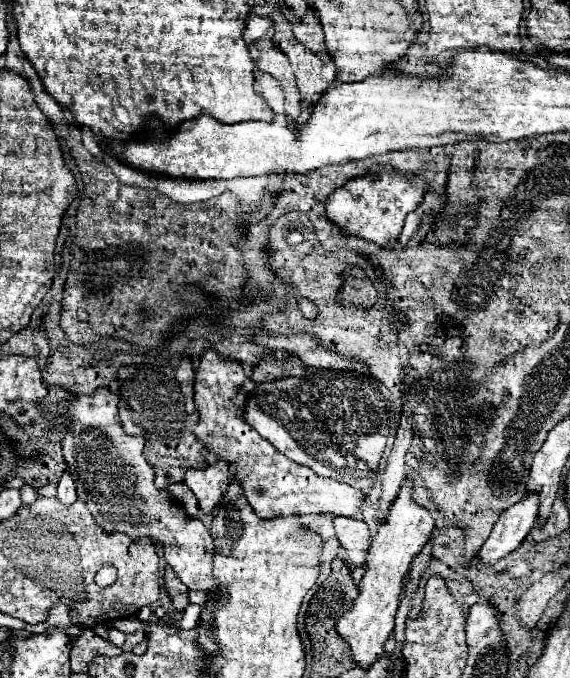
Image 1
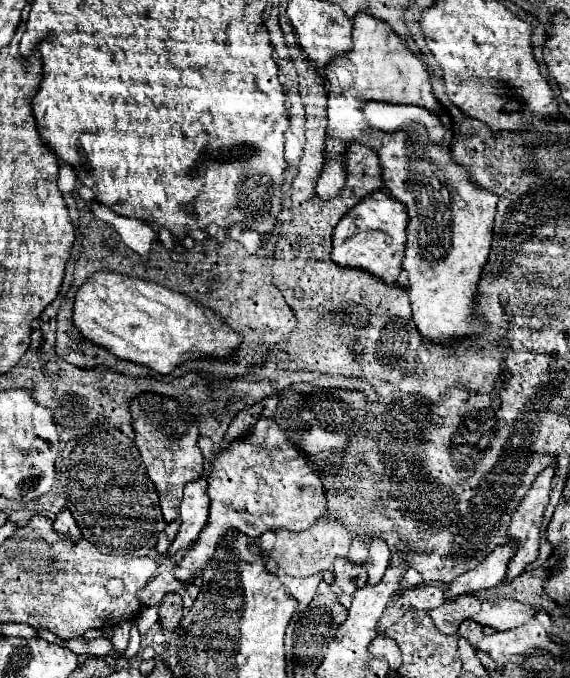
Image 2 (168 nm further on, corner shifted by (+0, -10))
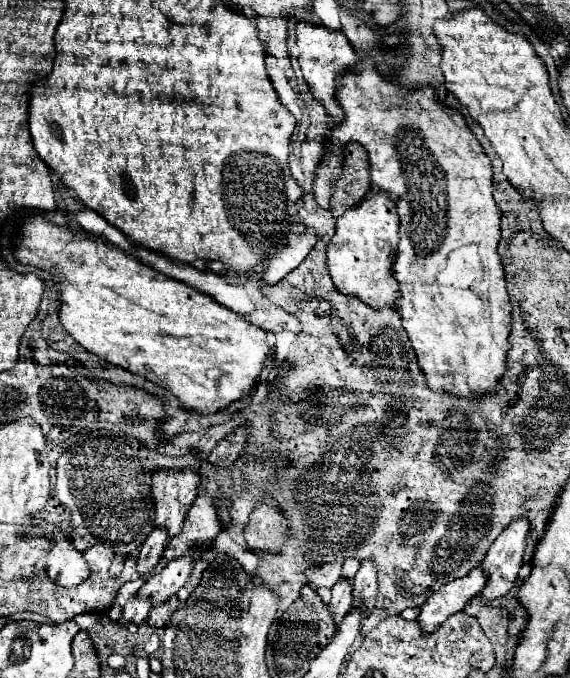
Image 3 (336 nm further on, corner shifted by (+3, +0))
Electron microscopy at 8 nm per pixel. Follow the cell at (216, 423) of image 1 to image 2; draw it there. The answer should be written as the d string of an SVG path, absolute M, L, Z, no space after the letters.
M260 418L248 430L246 436L240 436L232 440L224 450L218 450L214 454L214 462L210 464L210 470L206 472L206 480L208 480L208 496L210 496L210 518L196 544L186 552L184 560L178 564L176 578L180 580L192 580L200 570L206 568L206 562L214 556L218 540L228 530L240 530L250 538L260 538L266 530L276 530L276 528L288 528L300 532L312 526L326 512L326 494L318 474L314 474L314 470L306 464L300 452L292 448L286 434L272 418Z

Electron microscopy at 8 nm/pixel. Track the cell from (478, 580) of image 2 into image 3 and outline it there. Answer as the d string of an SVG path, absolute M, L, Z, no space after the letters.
M477 566L471 570L469 576L447 582L435 594L431 594L427 602L421 606L421 612L417 614L415 620L421 624L421 630L425 634L435 632L451 614L461 612L463 606L471 598L475 598L483 586L485 586L485 572L481 566Z

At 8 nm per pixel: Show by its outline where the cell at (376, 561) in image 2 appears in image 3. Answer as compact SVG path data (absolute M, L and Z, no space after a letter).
M365 560L353 578L353 604L357 600L365 600L365 616L367 618L375 606L375 596L377 596L377 570L371 564L371 560Z

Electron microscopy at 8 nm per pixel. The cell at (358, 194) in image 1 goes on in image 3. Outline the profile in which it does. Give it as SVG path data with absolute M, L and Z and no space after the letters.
M371 192L357 206L349 208L335 228L335 236L327 246L327 270L341 294L357 296L371 308L395 306L399 300L397 280L391 274L393 258L399 244L399 216L387 192Z

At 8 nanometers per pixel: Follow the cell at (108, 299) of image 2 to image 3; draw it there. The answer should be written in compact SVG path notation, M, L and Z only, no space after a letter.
M39 214L21 218L15 236L15 260L41 268L55 278L63 276L59 298L59 320L63 328L87 352L101 356L113 366L145 376L153 384L169 390L179 398L179 404L185 410L197 414L223 412L234 401L251 392L259 383L266 360L275 358L275 350L265 336L265 330L255 328L243 316L231 314L231 310L215 302L211 296L147 266L137 256L107 244L99 236L79 228L59 226Z

